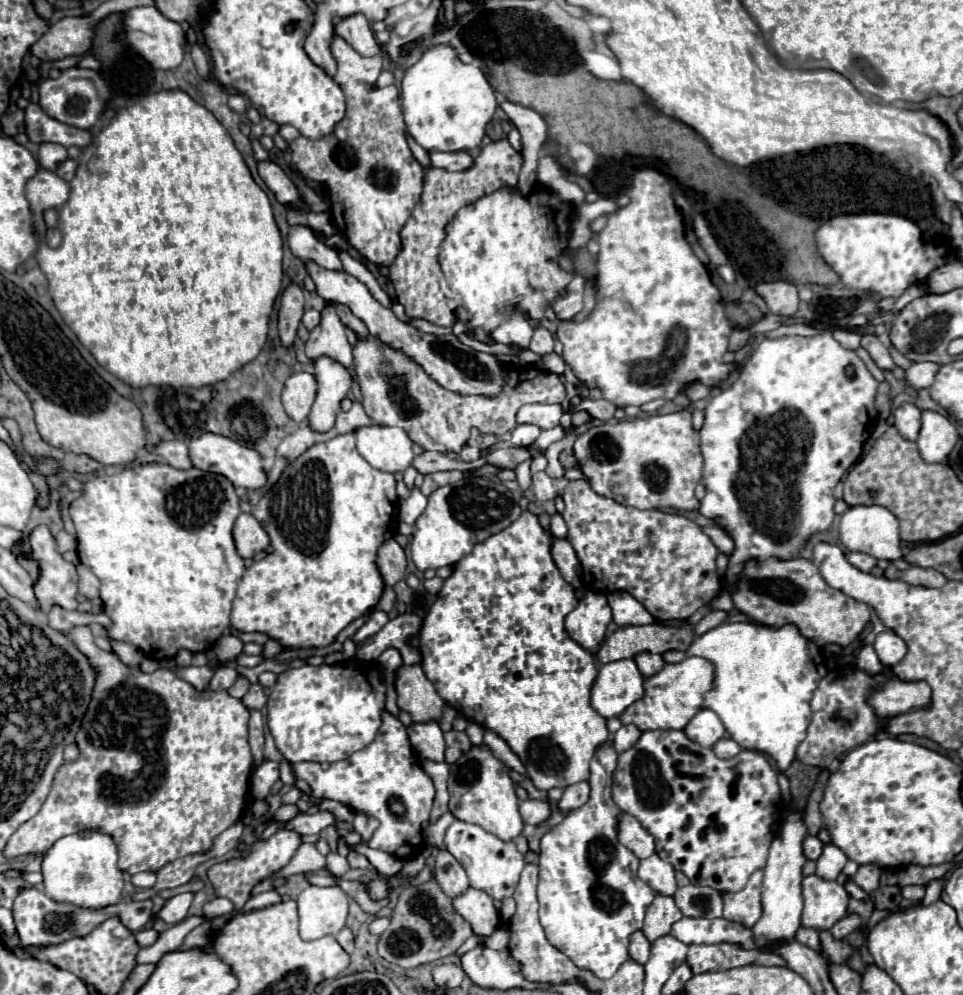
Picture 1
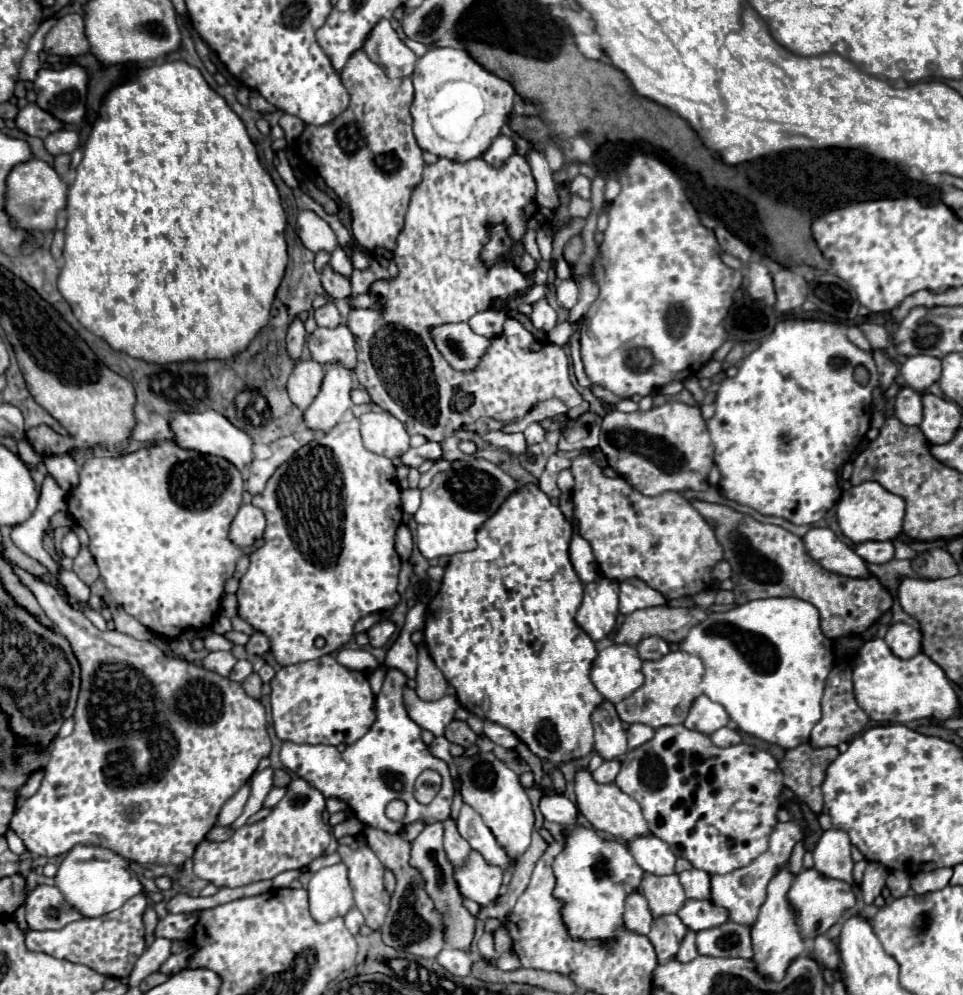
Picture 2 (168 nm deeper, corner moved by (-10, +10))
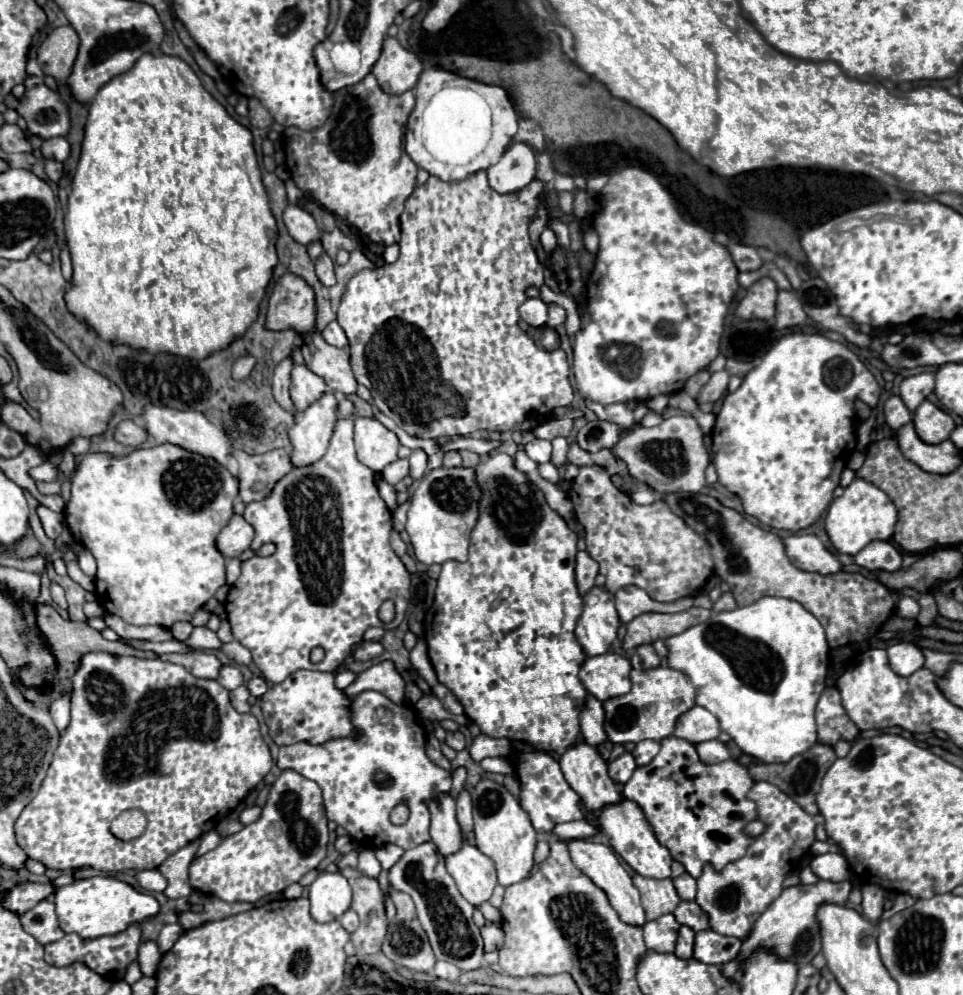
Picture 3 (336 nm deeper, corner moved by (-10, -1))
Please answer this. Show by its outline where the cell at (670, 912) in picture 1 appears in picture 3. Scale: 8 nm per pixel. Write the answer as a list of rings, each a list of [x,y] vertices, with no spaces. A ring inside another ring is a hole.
[[[634,874],[632,880],[640,892],[646,920],[656,920],[668,912],[674,912],[676,904],[680,904],[680,898],[678,898],[676,888],[670,878],[656,880],[656,878],[646,878],[646,876]]]

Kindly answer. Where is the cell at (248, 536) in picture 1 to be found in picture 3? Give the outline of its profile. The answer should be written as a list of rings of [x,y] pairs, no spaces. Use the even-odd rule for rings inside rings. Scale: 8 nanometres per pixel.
[[[234,514],[232,520],[218,534],[216,548],[224,558],[234,558],[250,548],[252,536],[254,536],[254,528],[242,516]]]

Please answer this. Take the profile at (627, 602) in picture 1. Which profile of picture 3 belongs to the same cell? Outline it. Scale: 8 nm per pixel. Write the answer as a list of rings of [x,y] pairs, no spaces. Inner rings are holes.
[[[628,586],[616,592],[616,610],[624,624],[644,612],[684,612],[688,608],[692,608],[692,598],[680,598],[676,602],[664,604],[652,600],[642,588],[636,586]]]

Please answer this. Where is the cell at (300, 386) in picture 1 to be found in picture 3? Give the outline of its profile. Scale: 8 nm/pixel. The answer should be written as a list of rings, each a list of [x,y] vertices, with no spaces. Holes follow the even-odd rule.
[[[294,366],[290,374],[290,396],[298,412],[304,412],[326,392],[326,384],[306,366]]]

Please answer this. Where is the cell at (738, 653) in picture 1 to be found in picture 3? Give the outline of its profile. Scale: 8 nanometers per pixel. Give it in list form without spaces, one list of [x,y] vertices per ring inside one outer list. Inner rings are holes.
[[[764,596],[760,600],[756,600],[754,604],[730,610],[730,612],[716,612],[712,614],[706,622],[690,626],[688,630],[684,630],[682,634],[670,636],[664,640],[666,648],[668,648],[668,666],[674,670],[680,670],[682,674],[686,674],[692,682],[692,686],[696,688],[696,704],[710,710],[718,722],[720,728],[730,734],[730,738],[740,746],[742,752],[762,760],[762,762],[788,762],[794,756],[798,756],[800,752],[806,752],[812,744],[816,744],[816,720],[814,720],[814,710],[816,710],[816,702],[822,694],[822,690],[826,688],[826,672],[828,672],[828,664],[822,660],[822,656],[828,656],[828,642],[824,636],[824,628],[822,624],[796,600],[790,598],[776,598],[776,596]]]

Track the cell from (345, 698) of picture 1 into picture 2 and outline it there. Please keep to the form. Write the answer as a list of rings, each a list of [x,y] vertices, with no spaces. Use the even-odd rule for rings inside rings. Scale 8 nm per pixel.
[[[324,655],[314,661],[294,663],[282,667],[276,677],[270,681],[270,705],[272,705],[272,723],[278,739],[292,741],[300,745],[352,745],[362,739],[376,721],[376,695],[370,689],[368,675],[364,671],[352,671],[340,665],[332,655]]]

